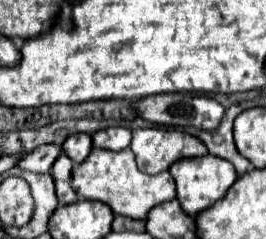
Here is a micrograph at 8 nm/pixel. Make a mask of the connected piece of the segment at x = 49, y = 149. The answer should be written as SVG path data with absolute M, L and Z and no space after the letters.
M44 144L42 148L36 148L34 152L22 156L16 166L20 170L28 170L28 172L36 172L36 174L44 174L50 170L50 164L54 164L56 156L60 154L60 146L54 144Z

